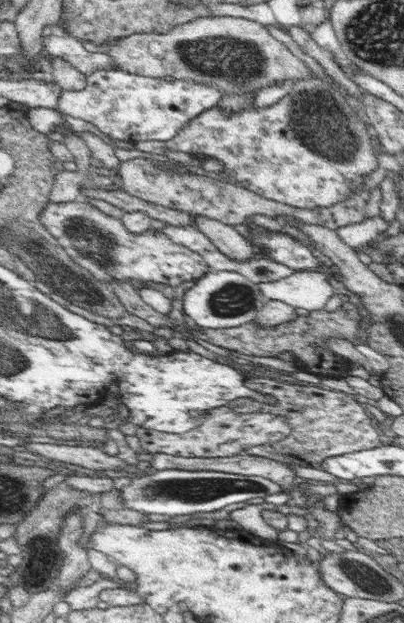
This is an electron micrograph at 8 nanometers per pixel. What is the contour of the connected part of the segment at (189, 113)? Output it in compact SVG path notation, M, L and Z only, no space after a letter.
M98 70L94 73L92 82L82 90L61 93L58 109L64 114L92 123L100 132L116 140L139 143L140 141L168 141L194 118L206 109L216 106L223 96L219 87L206 85L190 80L174 80L168 82L164 78L146 77L128 73L124 70Z

